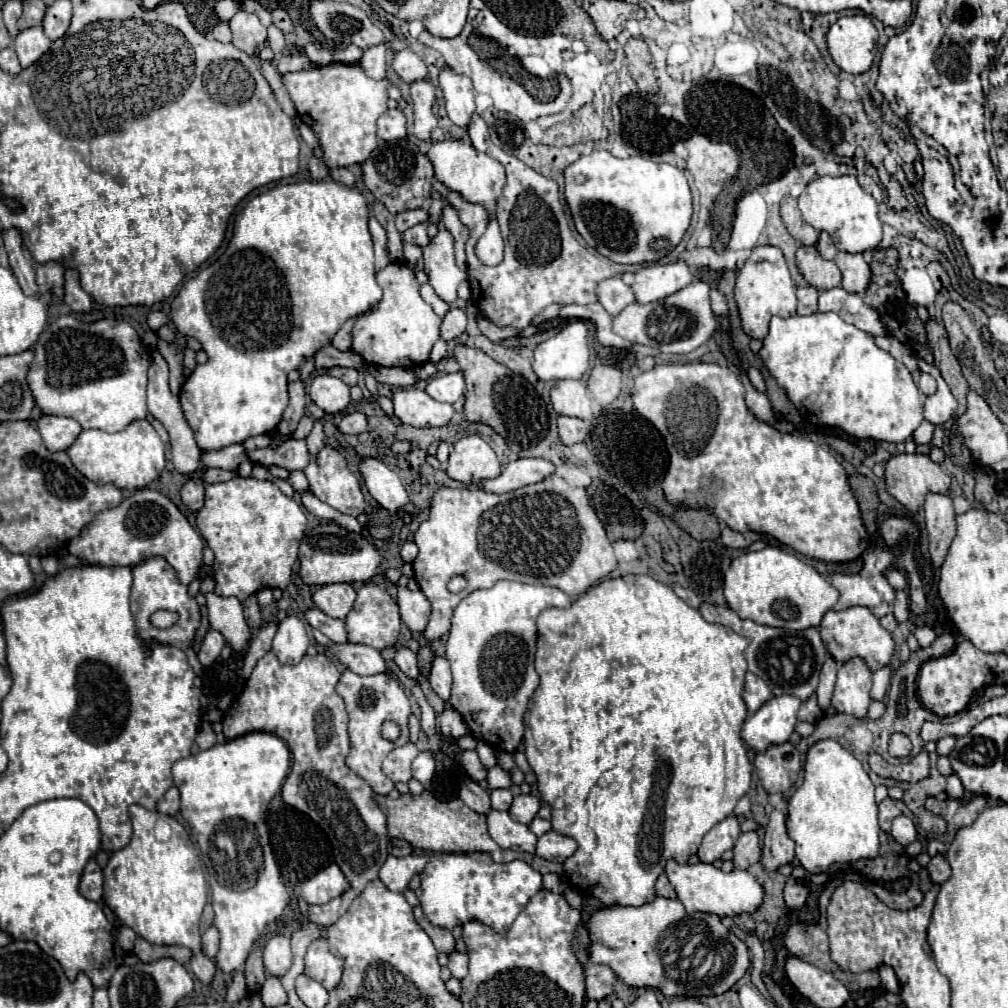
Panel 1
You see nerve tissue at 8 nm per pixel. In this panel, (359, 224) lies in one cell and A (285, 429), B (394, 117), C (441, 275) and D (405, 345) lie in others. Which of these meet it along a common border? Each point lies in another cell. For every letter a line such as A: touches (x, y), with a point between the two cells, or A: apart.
A: touches (286, 406)
B: apart
C: apart
D: touches (380, 287)

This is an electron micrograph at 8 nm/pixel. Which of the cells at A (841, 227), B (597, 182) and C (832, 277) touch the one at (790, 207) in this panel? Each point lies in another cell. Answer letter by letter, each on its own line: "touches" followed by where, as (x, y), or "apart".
A: touches (809, 223)
B: apart
C: touches (808, 245)

